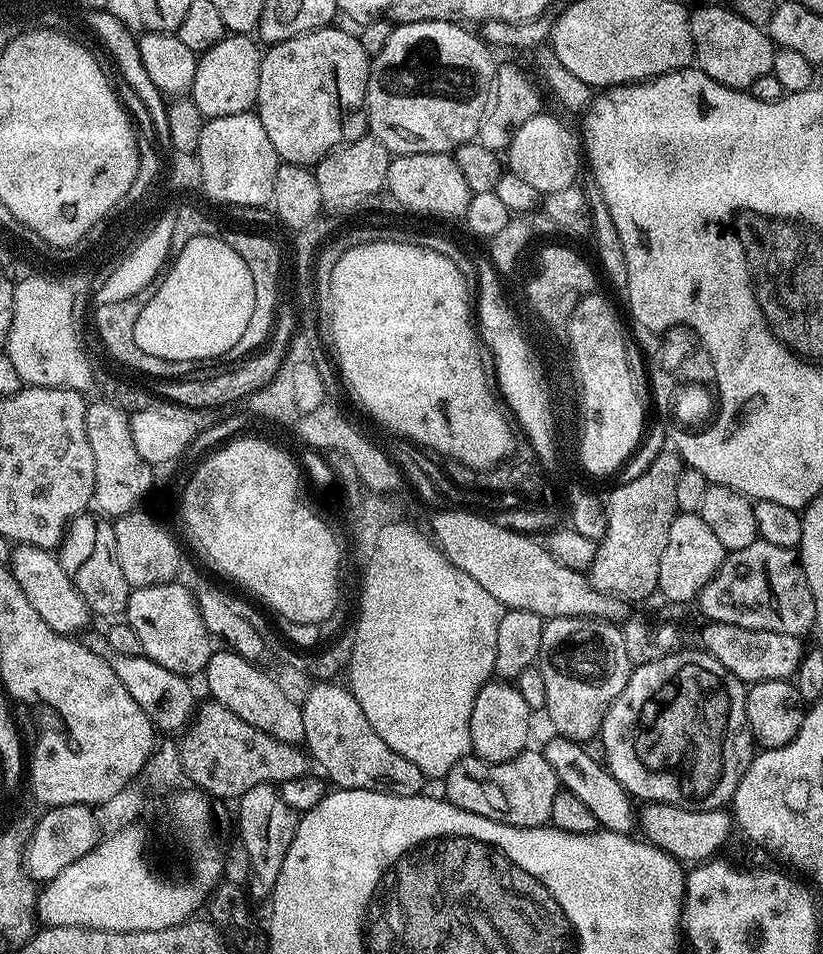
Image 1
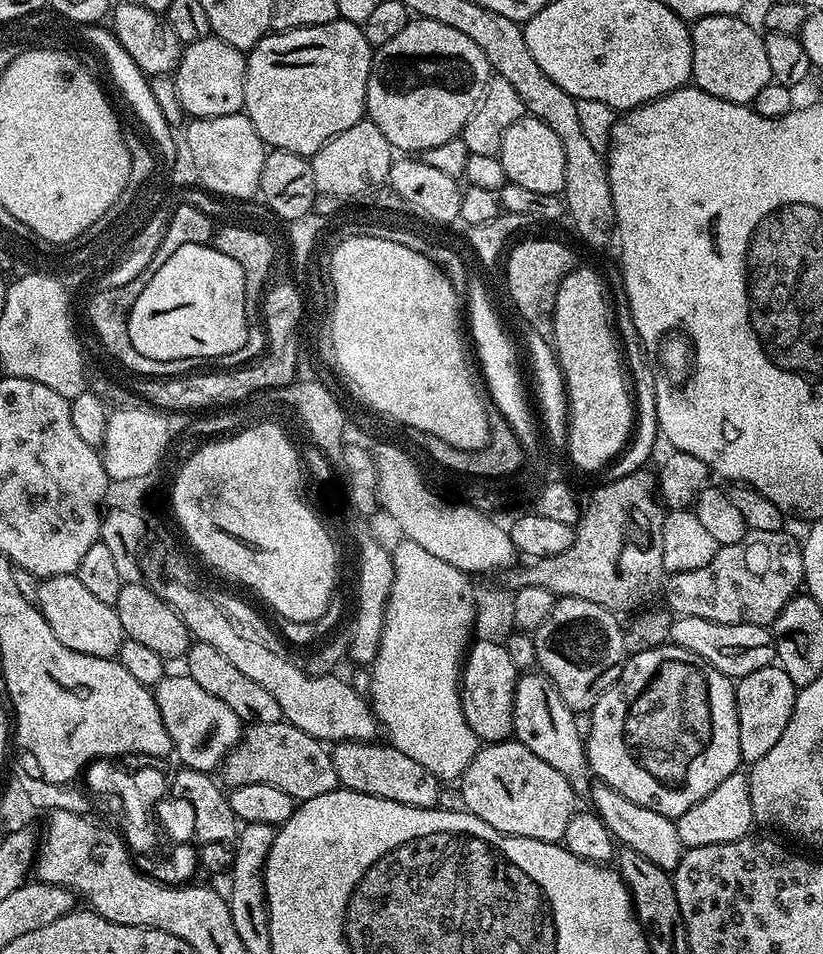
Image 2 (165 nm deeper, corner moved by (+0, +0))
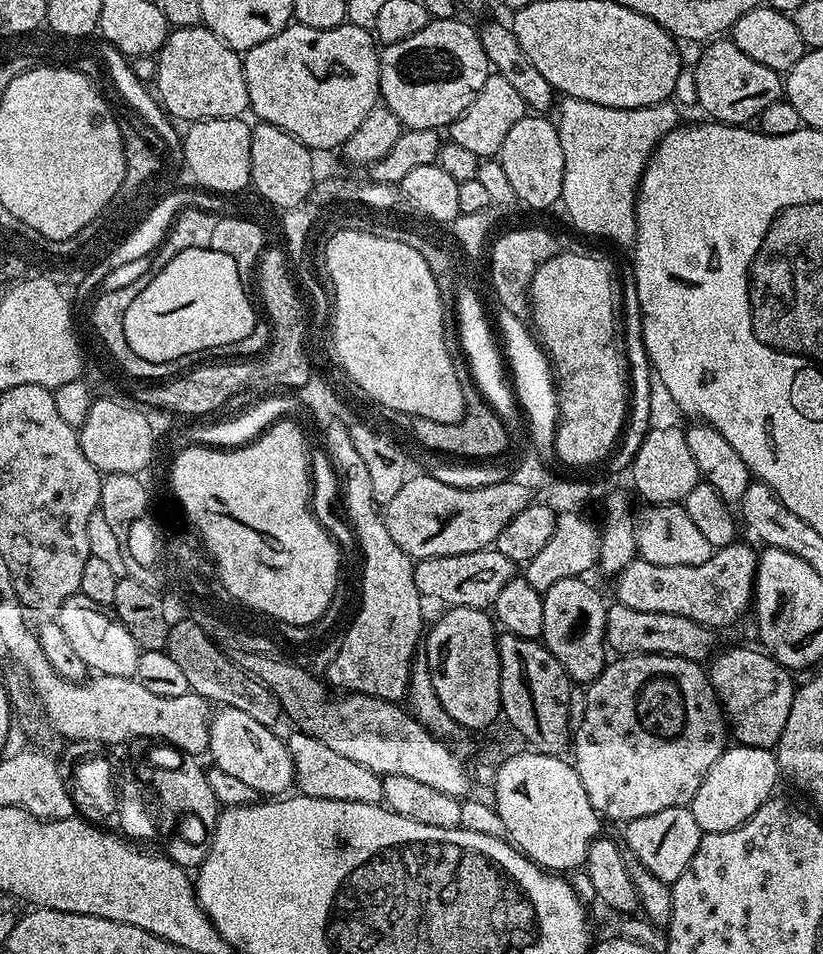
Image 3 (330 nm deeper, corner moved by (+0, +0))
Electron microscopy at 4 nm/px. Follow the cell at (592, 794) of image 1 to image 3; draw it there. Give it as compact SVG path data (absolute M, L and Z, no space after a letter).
M691 807L658 810L658 814L646 814L646 818L634 818L623 825L627 851L636 856L646 870L669 886L690 866L694 850L702 835L698 822L694 822Z

